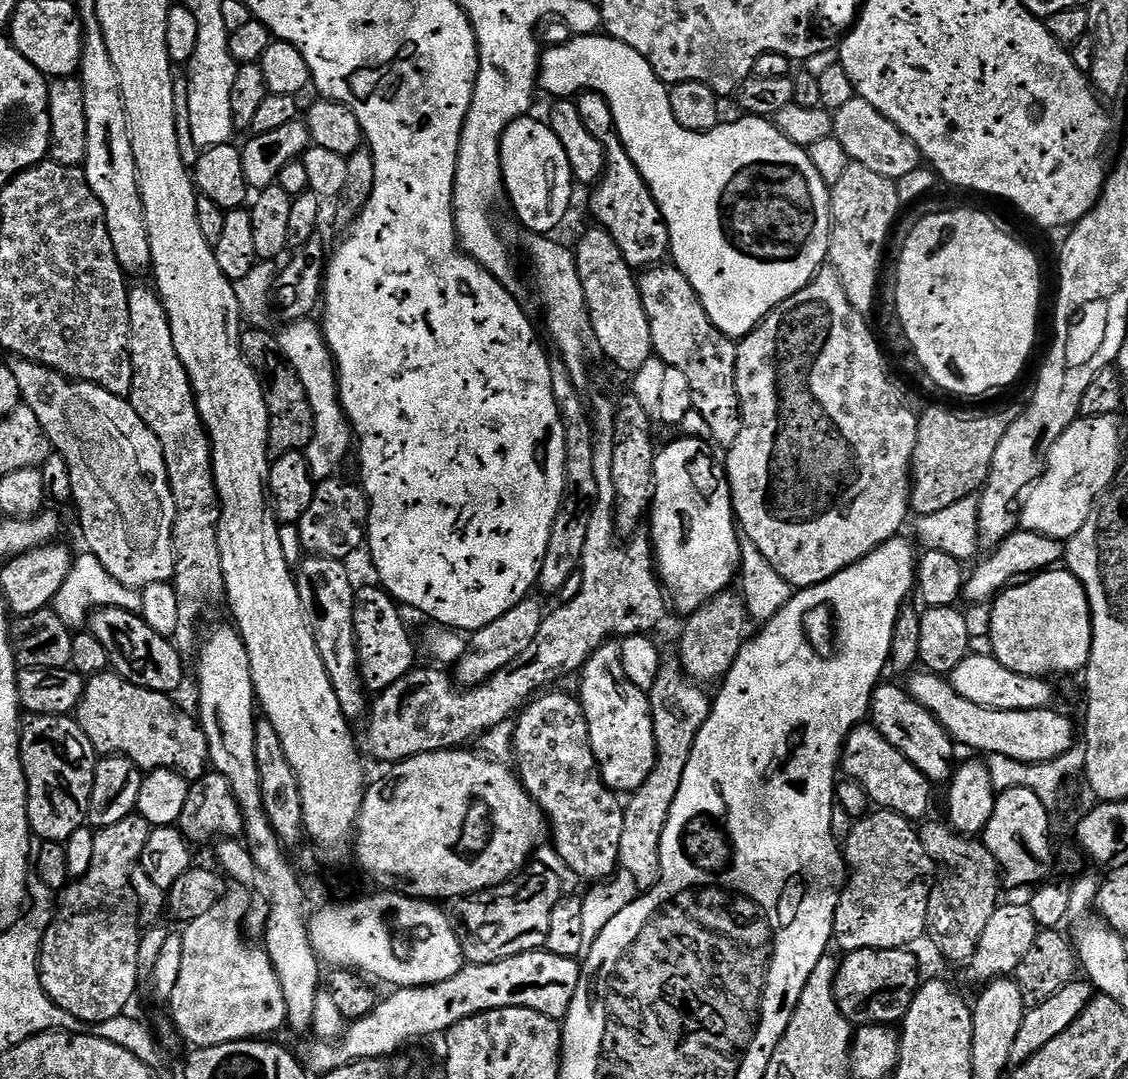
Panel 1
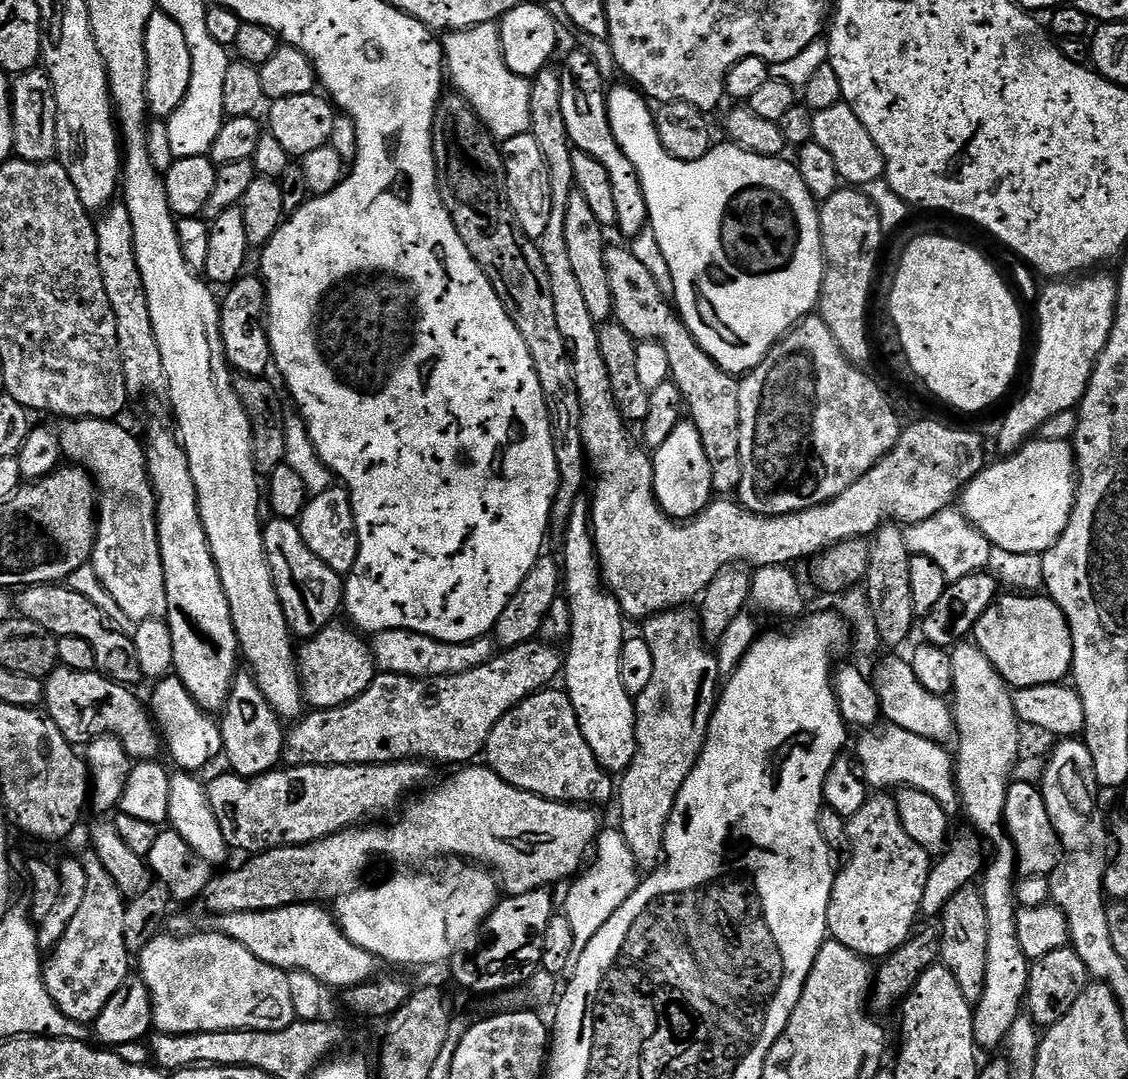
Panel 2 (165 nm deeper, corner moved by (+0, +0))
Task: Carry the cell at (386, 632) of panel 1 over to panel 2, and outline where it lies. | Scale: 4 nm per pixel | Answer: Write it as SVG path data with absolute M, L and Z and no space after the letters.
M333 622L321 629L316 636L305 639L304 649L298 652L298 667L300 670L300 686L304 690L305 701L313 709L337 708L348 704L365 692L378 675L376 658L372 655L372 645L351 623Z

